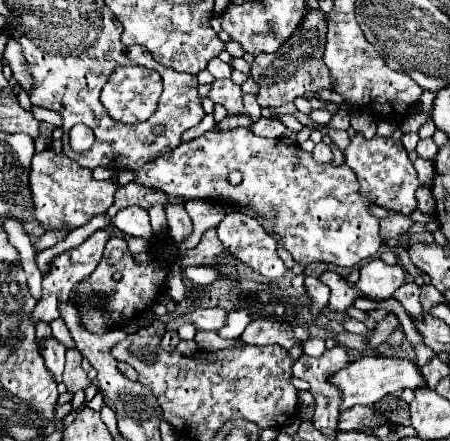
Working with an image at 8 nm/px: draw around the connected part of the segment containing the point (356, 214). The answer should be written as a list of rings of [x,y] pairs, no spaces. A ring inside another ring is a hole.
[[[234,128],[228,132],[210,130],[204,136],[180,144],[176,150],[162,154],[160,158],[144,164],[136,170],[136,182],[144,186],[160,188],[172,196],[184,198],[206,198],[206,200],[226,200],[238,206],[250,206],[266,218],[266,228],[274,238],[280,240],[286,250],[292,254],[294,262],[300,266],[308,266],[312,262],[328,262],[342,268],[352,268],[362,260],[368,260],[380,252],[382,238],[378,236],[378,220],[368,212],[368,198],[358,192],[358,180],[346,164],[332,166],[332,164],[316,164],[310,152],[304,152],[300,146],[288,146],[282,140],[262,138],[248,128]],[[232,170],[240,170],[244,180],[240,186],[230,186],[228,174]]]

